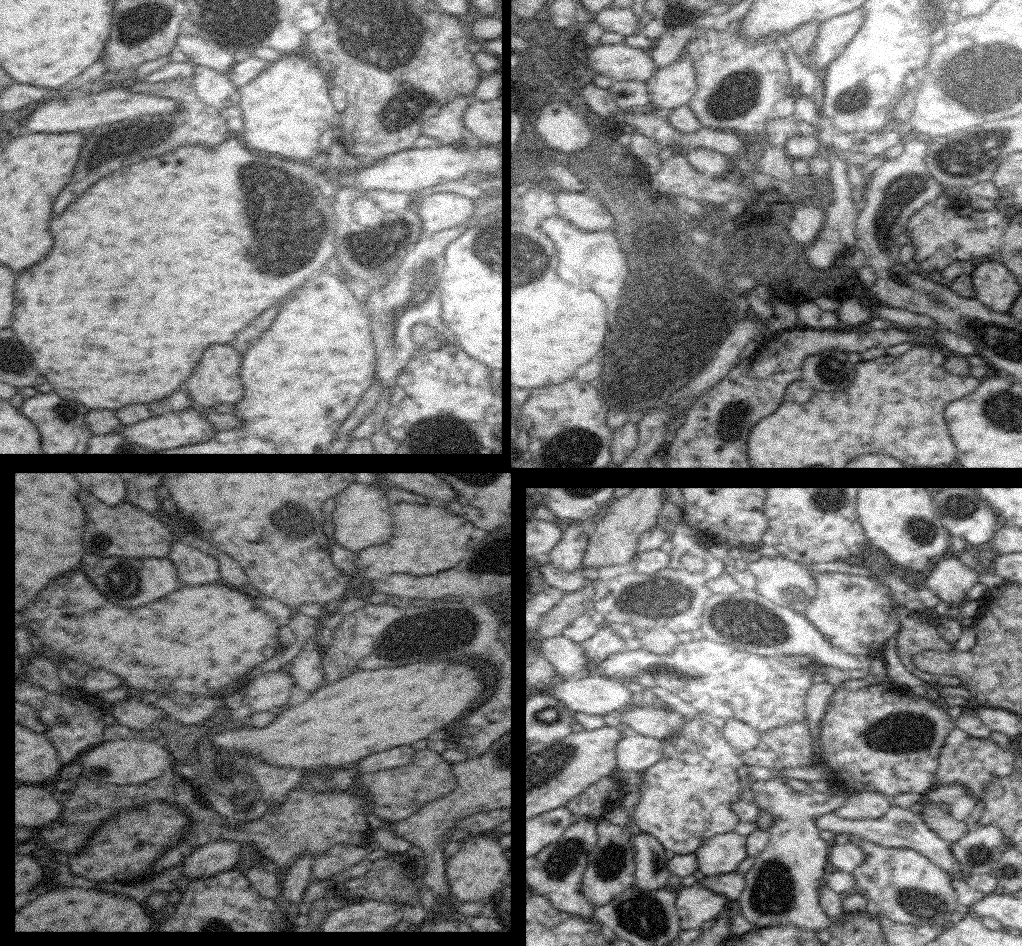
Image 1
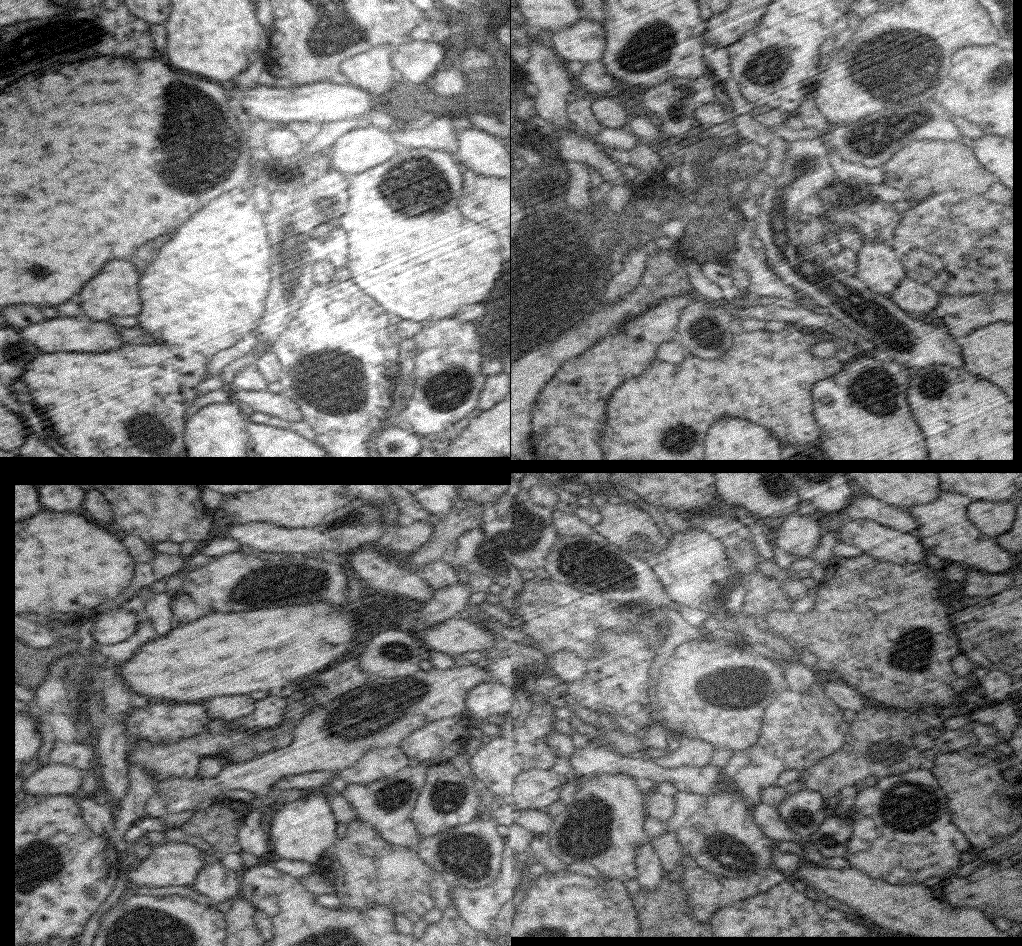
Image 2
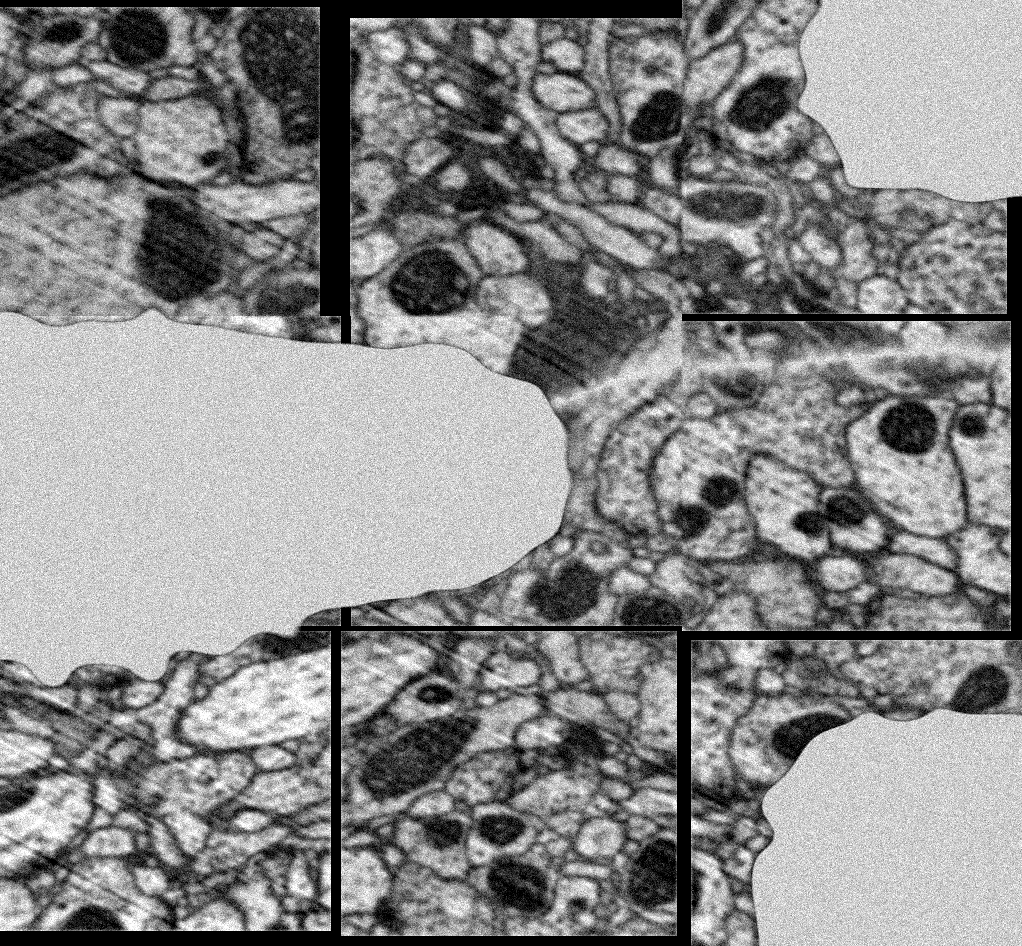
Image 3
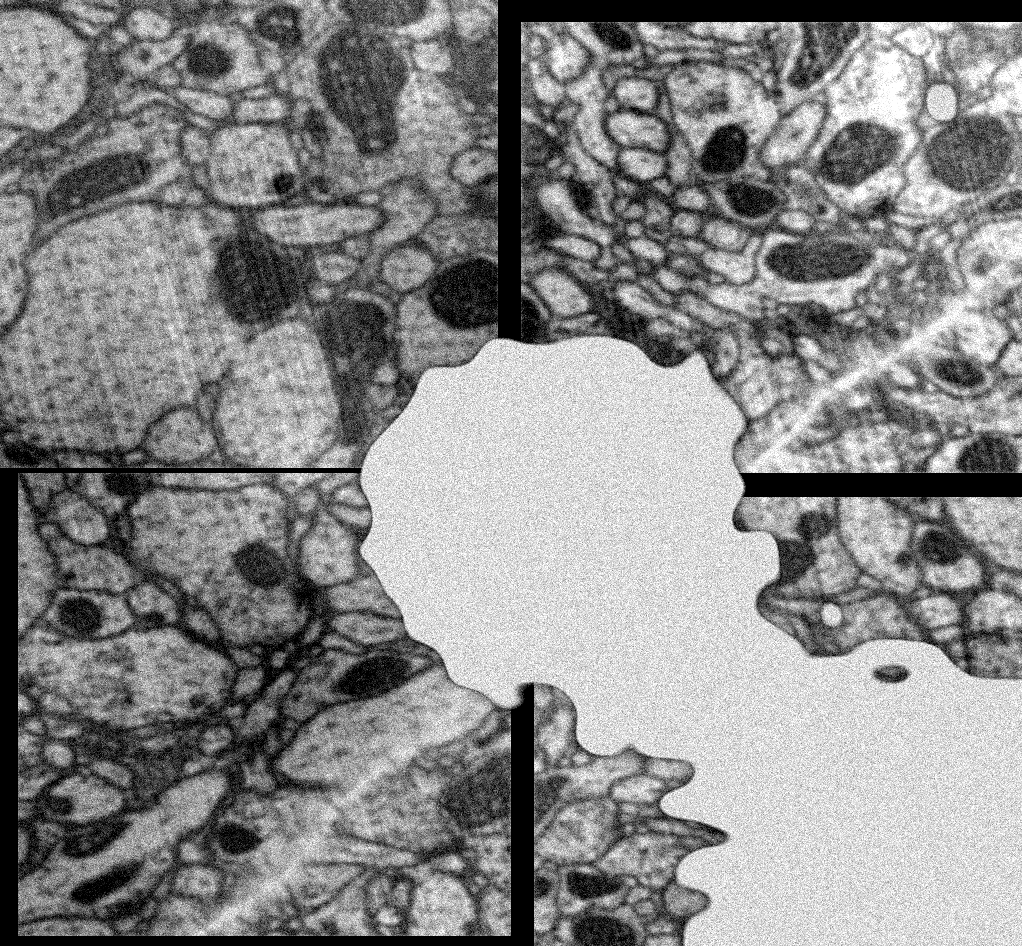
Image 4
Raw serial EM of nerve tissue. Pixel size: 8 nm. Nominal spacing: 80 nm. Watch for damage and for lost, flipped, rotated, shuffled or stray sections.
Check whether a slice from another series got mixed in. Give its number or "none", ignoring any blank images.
none

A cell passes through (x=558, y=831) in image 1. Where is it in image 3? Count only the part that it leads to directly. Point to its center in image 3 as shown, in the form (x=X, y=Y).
(x=437, y=804)

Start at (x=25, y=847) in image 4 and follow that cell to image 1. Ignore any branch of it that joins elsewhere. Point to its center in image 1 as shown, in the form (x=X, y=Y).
(x=28, y=805)

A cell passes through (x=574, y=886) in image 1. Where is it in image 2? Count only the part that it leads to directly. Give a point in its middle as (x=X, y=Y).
(x=388, y=805)

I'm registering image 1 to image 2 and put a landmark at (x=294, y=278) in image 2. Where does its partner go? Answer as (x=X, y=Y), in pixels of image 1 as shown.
(x=395, y=348)

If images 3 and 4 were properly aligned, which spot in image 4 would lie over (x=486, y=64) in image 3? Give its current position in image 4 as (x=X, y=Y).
(x=552, y=101)

